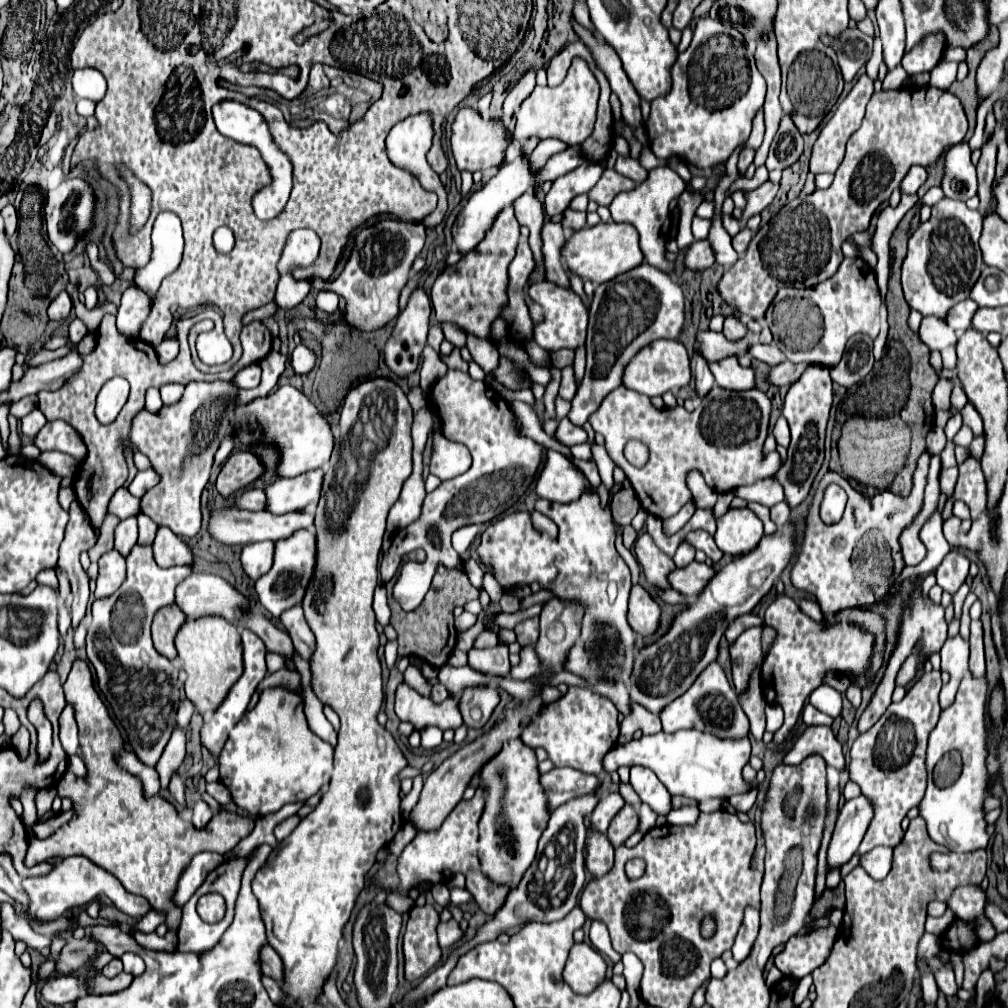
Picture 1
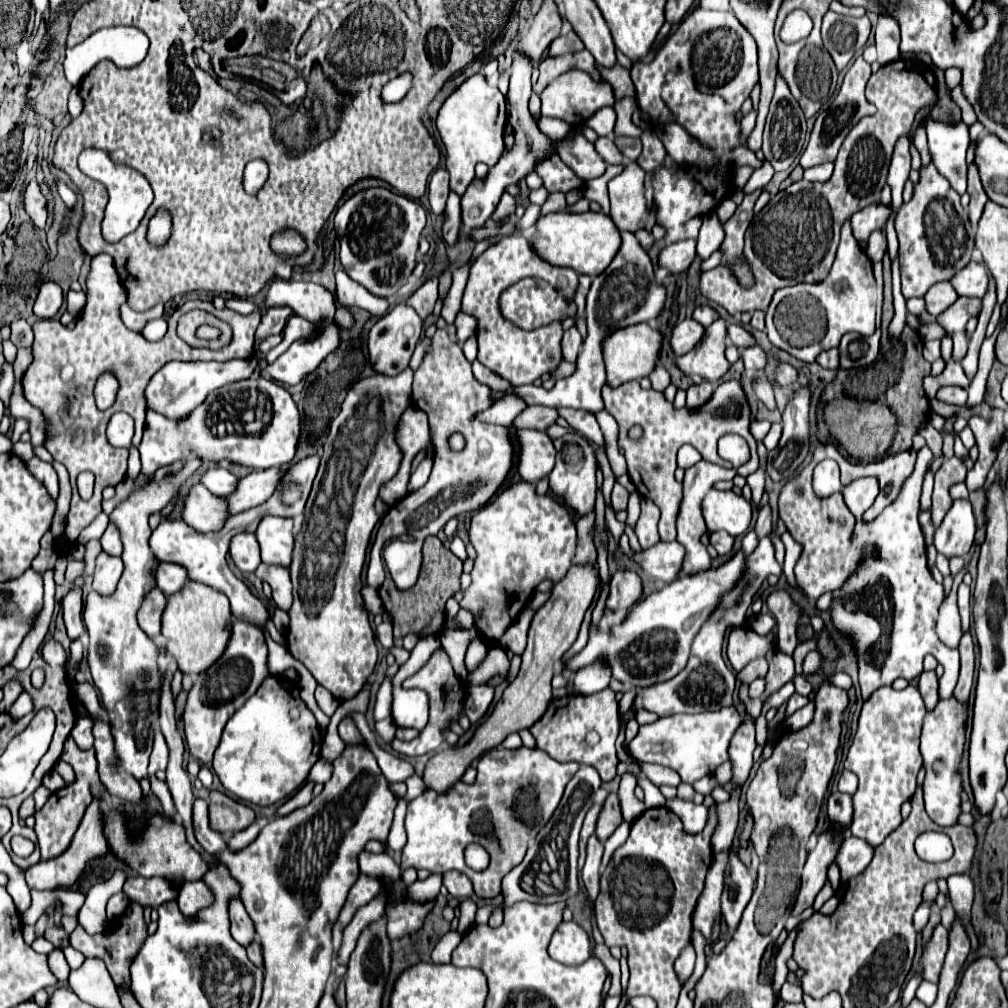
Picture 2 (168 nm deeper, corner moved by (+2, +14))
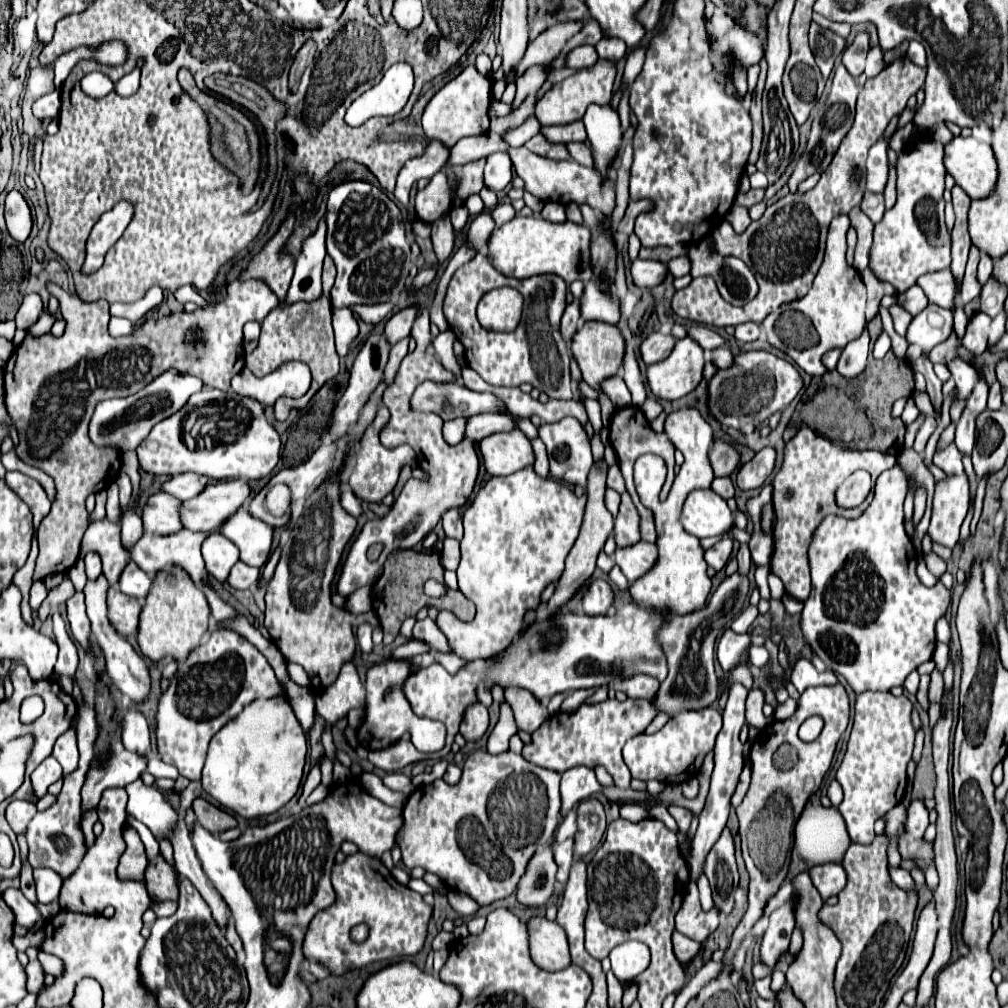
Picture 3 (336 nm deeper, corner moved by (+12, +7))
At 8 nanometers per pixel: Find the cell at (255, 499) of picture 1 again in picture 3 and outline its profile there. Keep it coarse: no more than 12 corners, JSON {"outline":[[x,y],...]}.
{"outline":[[180,473],[162,485],[182,501],[198,497],[208,485],[204,475]]}

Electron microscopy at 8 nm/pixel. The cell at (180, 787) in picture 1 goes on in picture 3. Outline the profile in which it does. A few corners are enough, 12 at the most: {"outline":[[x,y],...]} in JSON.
{"outline":[[140,711],[123,715],[126,749],[148,755],[150,727]]}

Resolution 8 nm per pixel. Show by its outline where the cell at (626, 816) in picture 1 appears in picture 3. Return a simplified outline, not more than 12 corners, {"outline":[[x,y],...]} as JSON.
{"outline":[[598,799],[578,807],[576,855],[596,849],[606,831]]}

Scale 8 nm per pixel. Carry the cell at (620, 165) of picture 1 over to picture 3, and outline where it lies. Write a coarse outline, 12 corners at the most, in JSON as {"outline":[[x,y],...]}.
{"outline":[[584,143],[566,145],[572,159],[584,167],[594,165],[592,149]]}

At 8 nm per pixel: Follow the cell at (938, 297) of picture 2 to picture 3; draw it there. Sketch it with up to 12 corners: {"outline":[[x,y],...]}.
{"outline":[[918,285],[898,295],[898,303],[912,315],[930,305]]}

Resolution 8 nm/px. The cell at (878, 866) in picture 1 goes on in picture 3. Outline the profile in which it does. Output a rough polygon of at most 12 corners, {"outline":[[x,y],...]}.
{"outline":[[842,863],[816,865],[810,877],[824,901],[846,887]]}

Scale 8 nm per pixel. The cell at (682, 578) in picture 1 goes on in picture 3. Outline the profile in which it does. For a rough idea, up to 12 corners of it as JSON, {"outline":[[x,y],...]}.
{"outline":[[640,541],[616,549],[618,567],[636,581],[656,565],[658,547]]}

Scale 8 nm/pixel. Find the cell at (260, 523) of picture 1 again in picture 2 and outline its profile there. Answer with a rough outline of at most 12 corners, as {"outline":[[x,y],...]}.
{"outline":[[194,484],[182,520],[198,532],[220,530],[226,502]]}

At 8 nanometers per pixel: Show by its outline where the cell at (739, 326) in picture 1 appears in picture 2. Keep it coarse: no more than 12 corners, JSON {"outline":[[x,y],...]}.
{"outline":[[726,322],[706,328],[674,364],[686,376],[716,382],[730,368]]}

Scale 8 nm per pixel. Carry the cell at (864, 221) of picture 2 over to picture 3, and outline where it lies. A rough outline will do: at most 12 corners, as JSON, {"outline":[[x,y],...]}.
{"outline":[[944,147],[898,157],[870,267],[896,293],[950,267]]}

